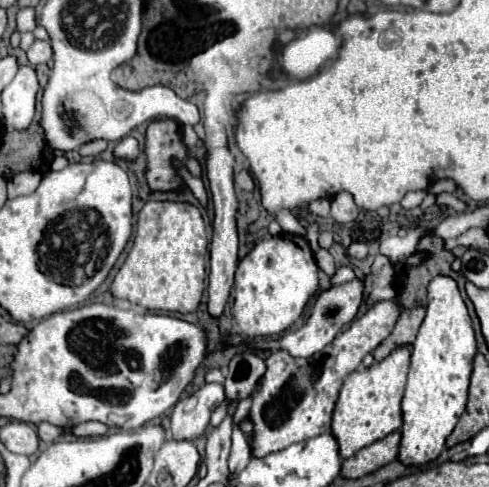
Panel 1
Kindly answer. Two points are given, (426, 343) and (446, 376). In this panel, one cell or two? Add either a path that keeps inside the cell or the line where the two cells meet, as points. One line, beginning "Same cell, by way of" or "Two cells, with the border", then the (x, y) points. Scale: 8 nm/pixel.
Same cell, by way of (433, 363)

